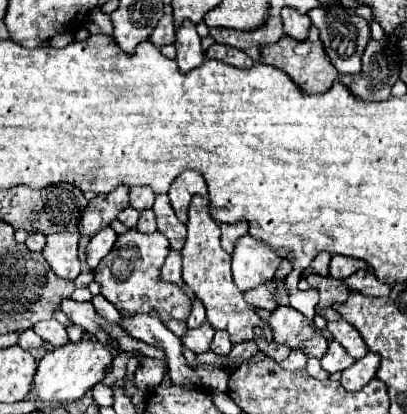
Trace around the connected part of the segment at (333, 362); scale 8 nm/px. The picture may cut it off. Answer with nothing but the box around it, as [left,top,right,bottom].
[320,340,354,372]

